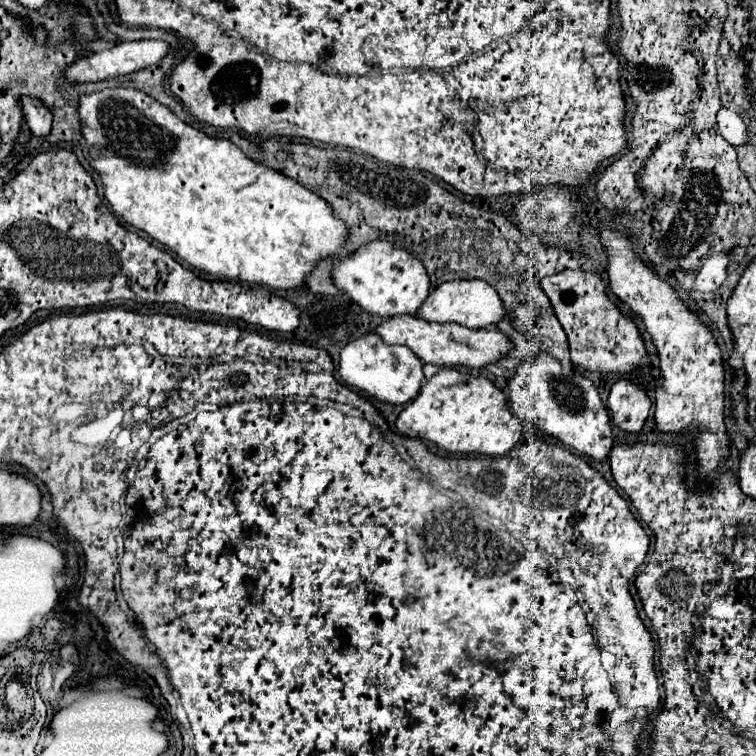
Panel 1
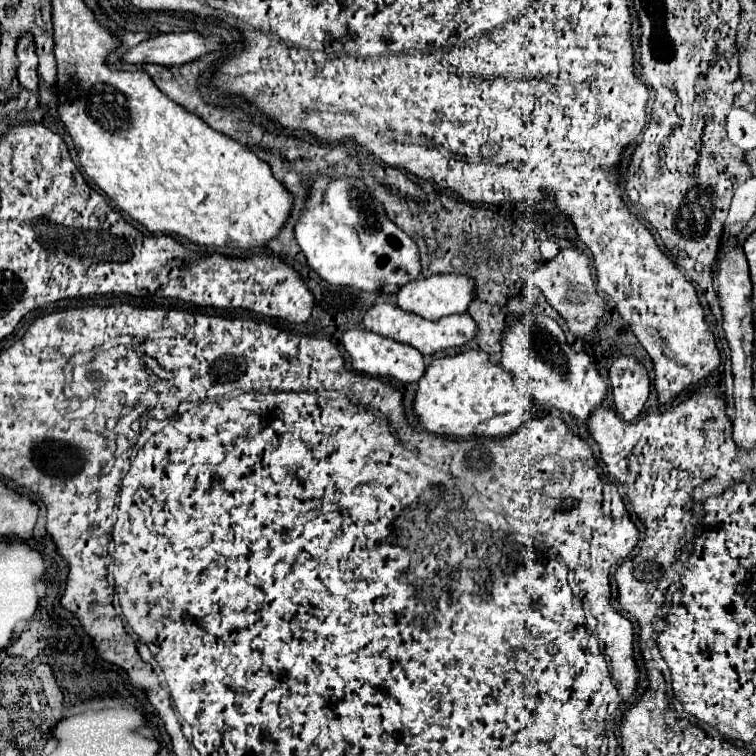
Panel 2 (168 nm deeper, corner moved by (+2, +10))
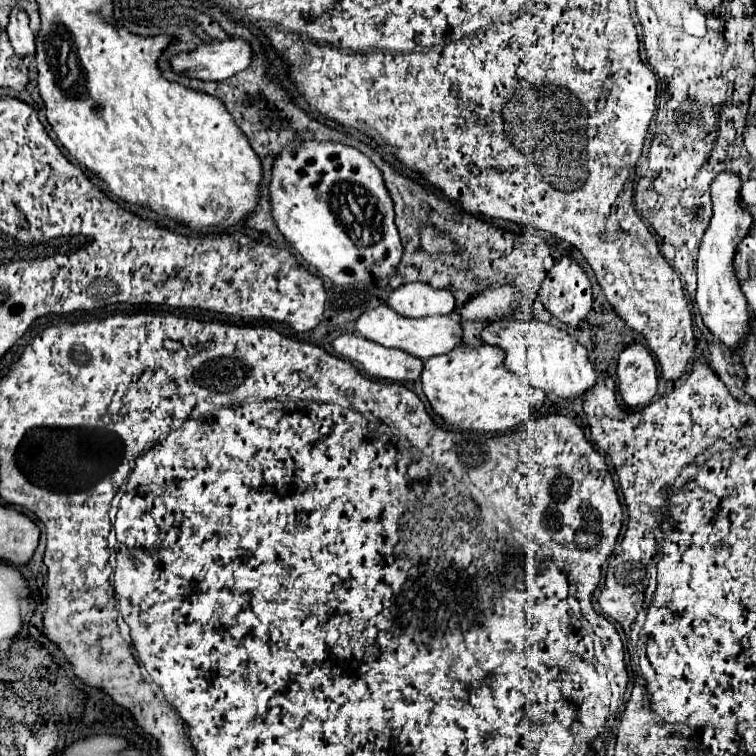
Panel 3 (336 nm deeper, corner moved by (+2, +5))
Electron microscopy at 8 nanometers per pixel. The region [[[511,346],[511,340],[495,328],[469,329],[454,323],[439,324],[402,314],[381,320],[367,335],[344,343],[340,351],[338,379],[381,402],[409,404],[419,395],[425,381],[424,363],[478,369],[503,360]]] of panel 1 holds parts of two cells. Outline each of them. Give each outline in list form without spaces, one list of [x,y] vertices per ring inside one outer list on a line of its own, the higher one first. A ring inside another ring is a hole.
[[[402,314],[381,320],[377,326],[372,327],[372,332],[378,335],[386,345],[403,345],[409,347],[423,364],[430,363],[434,366],[438,365],[449,368],[483,368],[488,365],[488,363],[503,360],[503,357],[509,354],[509,350],[512,346],[511,340],[508,340],[508,337],[506,337],[504,333],[501,333],[500,330],[495,328],[469,329],[469,327],[454,323],[439,324],[423,321],[423,319],[415,317],[415,315],[408,314]]]
[[[374,332],[344,343],[340,351],[338,379],[361,393],[393,405],[409,404],[425,381],[423,363],[409,347],[386,345]]]

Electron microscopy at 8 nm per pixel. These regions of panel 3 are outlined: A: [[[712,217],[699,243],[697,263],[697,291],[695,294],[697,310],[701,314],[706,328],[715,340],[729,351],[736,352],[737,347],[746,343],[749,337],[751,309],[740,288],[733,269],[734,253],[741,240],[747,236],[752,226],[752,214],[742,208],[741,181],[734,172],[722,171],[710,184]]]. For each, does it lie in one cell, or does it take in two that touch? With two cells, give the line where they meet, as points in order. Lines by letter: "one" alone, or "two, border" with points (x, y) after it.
A: one

